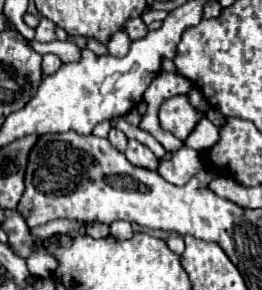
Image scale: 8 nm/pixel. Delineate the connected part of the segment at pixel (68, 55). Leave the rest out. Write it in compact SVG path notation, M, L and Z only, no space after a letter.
M54 39L54 41L48 41L48 43L40 43L40 41L26 41L34 51L38 51L40 55L46 55L46 53L54 53L54 55L58 55L62 61L74 61L74 59L78 59L78 55L80 55L80 47L78 45L74 45L74 43L70 43L70 41L58 41L58 39Z

